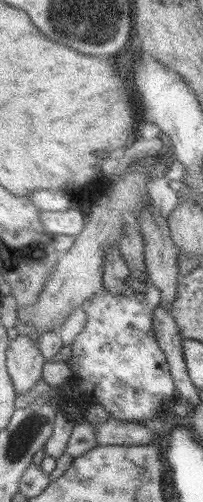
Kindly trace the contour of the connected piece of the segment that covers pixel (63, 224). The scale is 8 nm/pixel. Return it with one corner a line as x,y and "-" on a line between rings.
77,206
57,212
39,211
40,221
45,225
45,229
54,235
74,236
86,225
86,217
88,216

